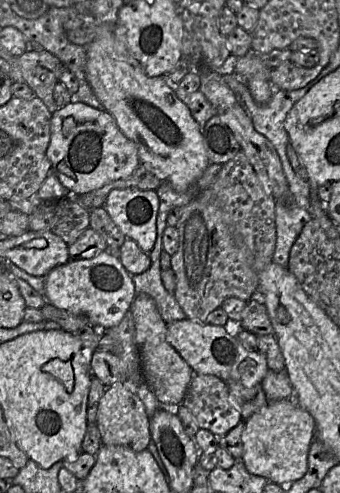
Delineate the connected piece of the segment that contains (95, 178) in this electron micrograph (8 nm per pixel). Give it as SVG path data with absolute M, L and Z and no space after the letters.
M71 101L52 113L46 157L51 162L52 171L71 194L91 192L113 181L128 178L140 165L136 144L121 132L114 117L104 109L99 110L80 101Z

